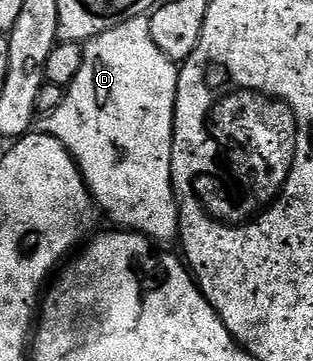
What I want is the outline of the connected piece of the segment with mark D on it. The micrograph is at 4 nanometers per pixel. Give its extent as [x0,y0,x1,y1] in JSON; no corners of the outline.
[44,16,181,242]

